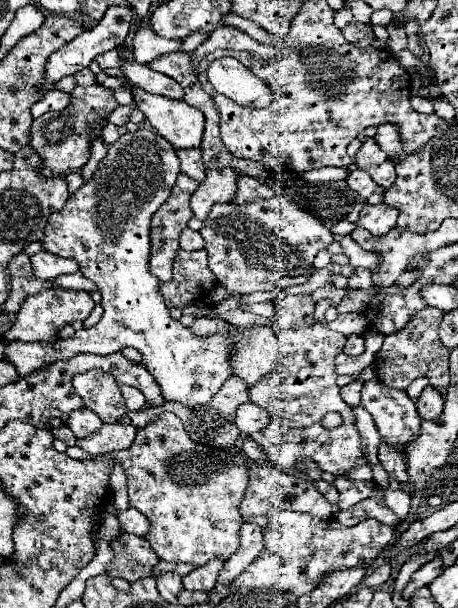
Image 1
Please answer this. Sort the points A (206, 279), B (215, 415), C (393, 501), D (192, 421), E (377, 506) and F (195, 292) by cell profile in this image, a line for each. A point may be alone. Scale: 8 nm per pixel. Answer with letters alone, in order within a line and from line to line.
A F
B D
C
E

